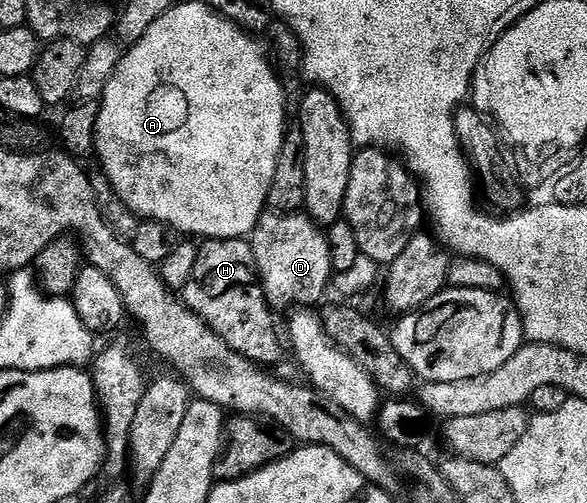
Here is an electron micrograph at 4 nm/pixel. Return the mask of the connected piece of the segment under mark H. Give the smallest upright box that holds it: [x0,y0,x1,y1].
[182,240,284,367]

